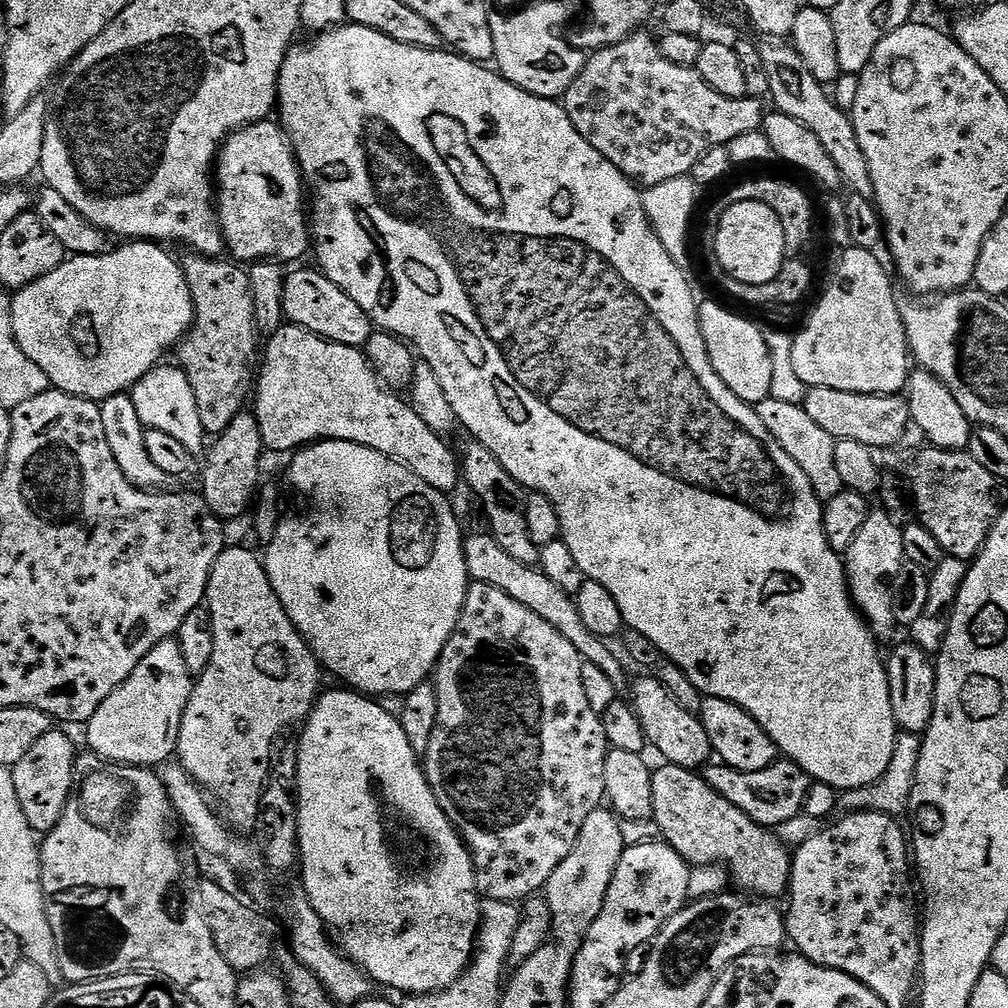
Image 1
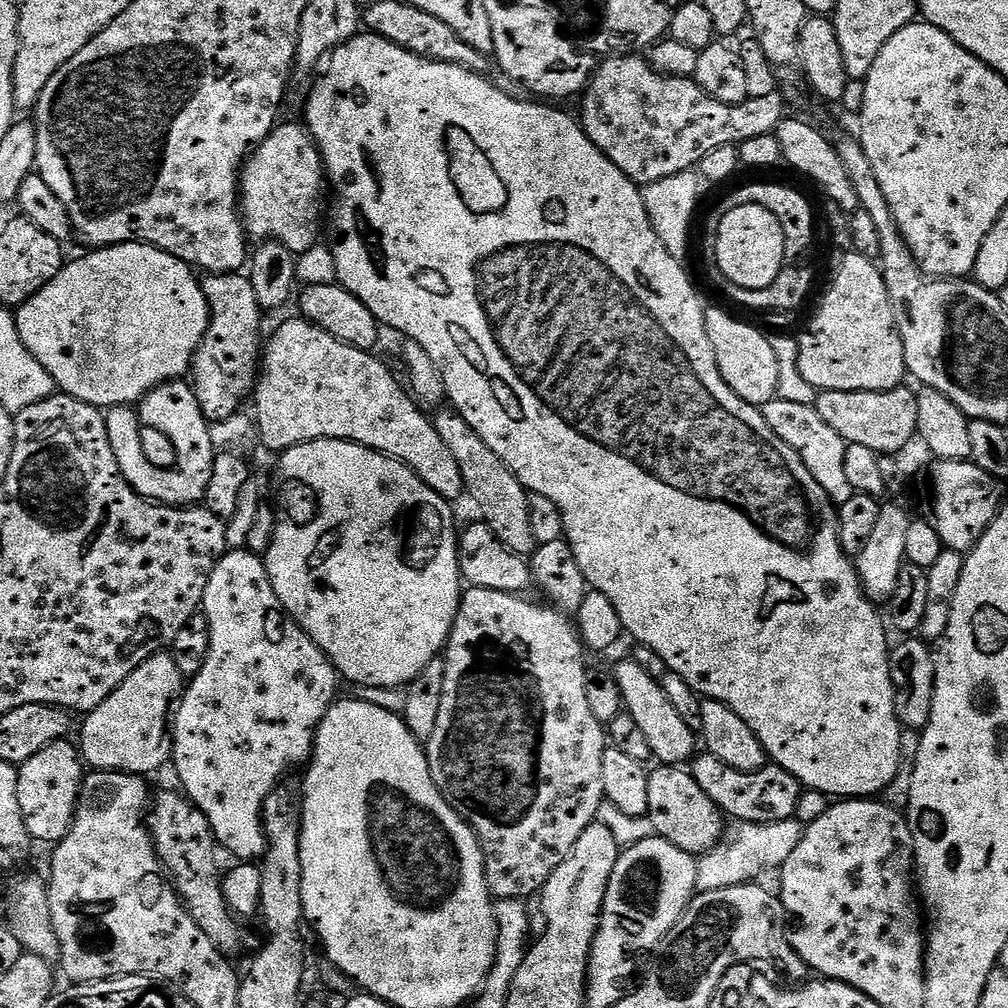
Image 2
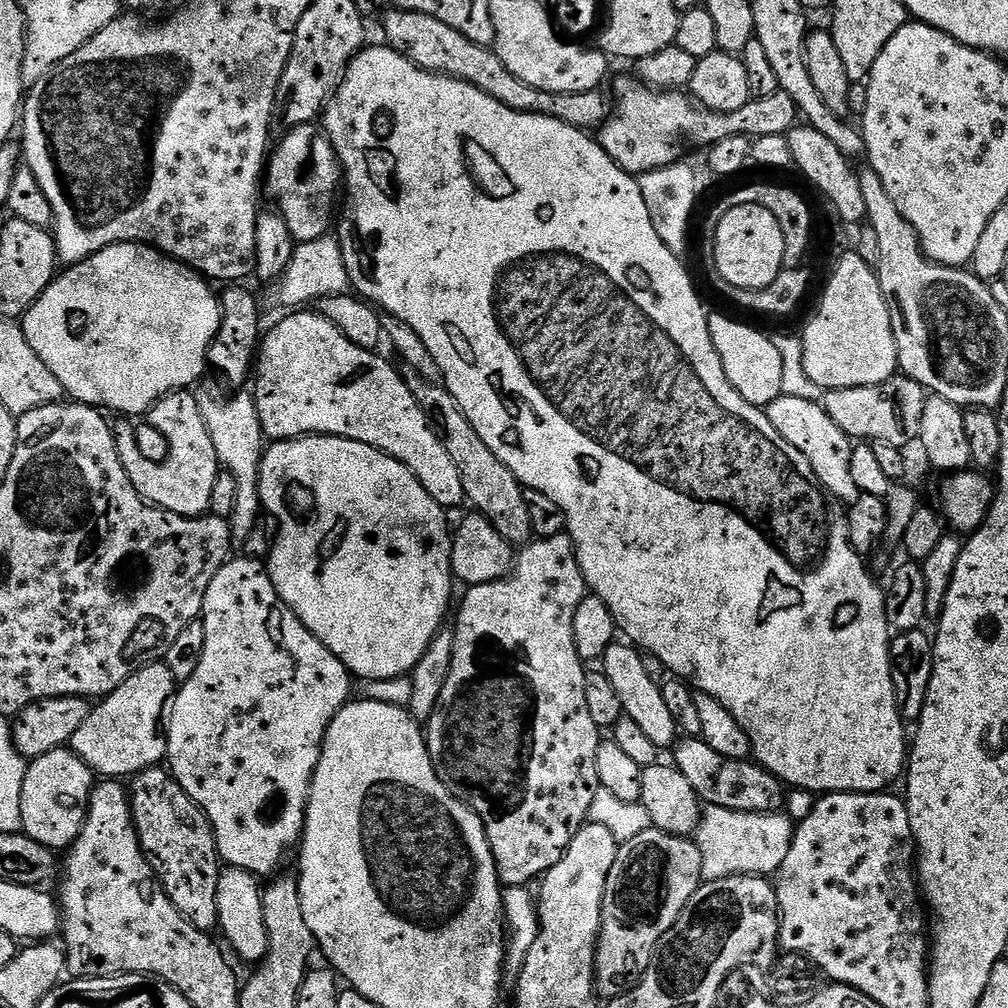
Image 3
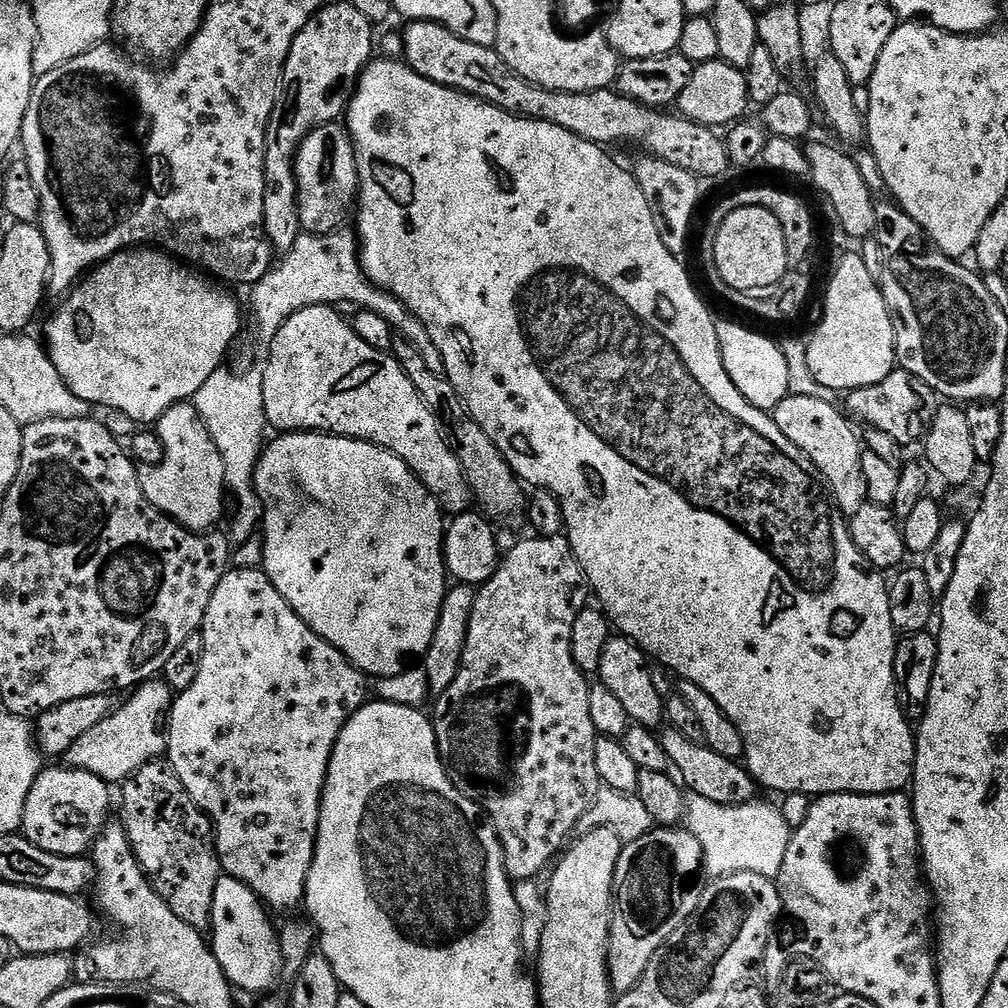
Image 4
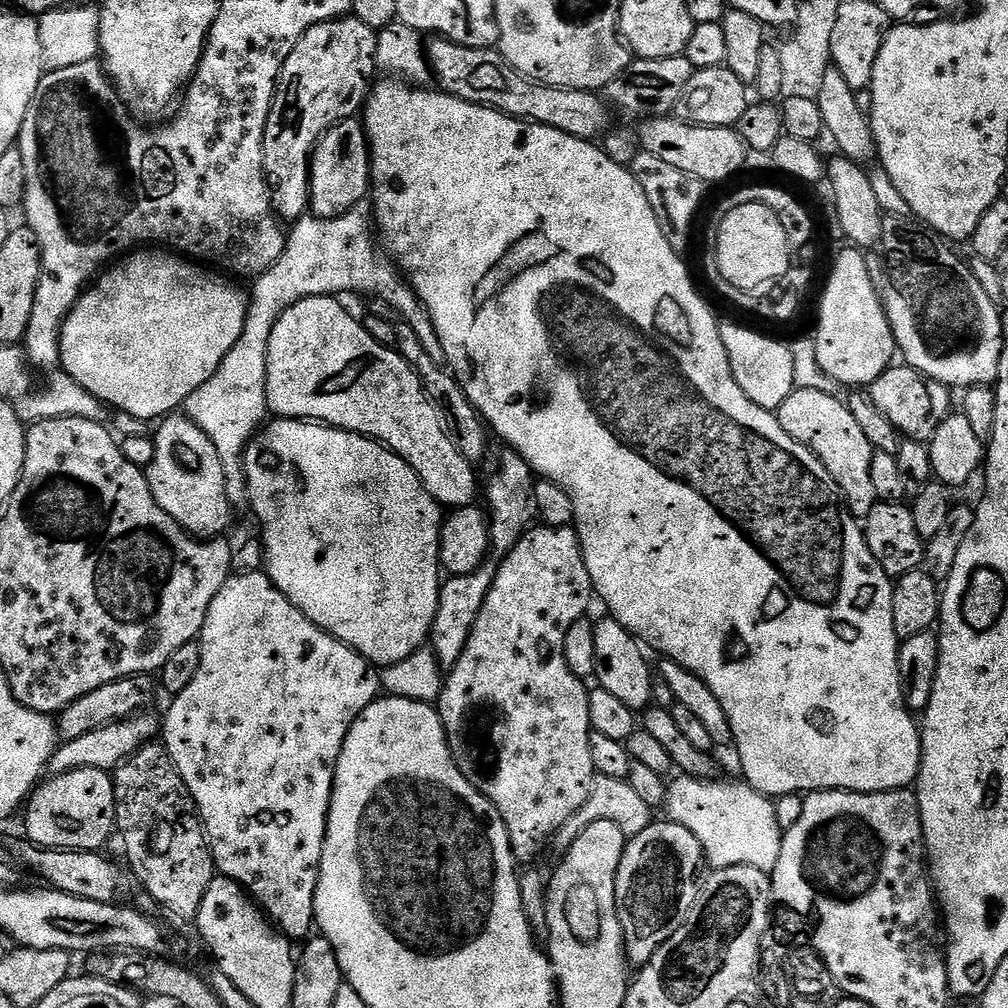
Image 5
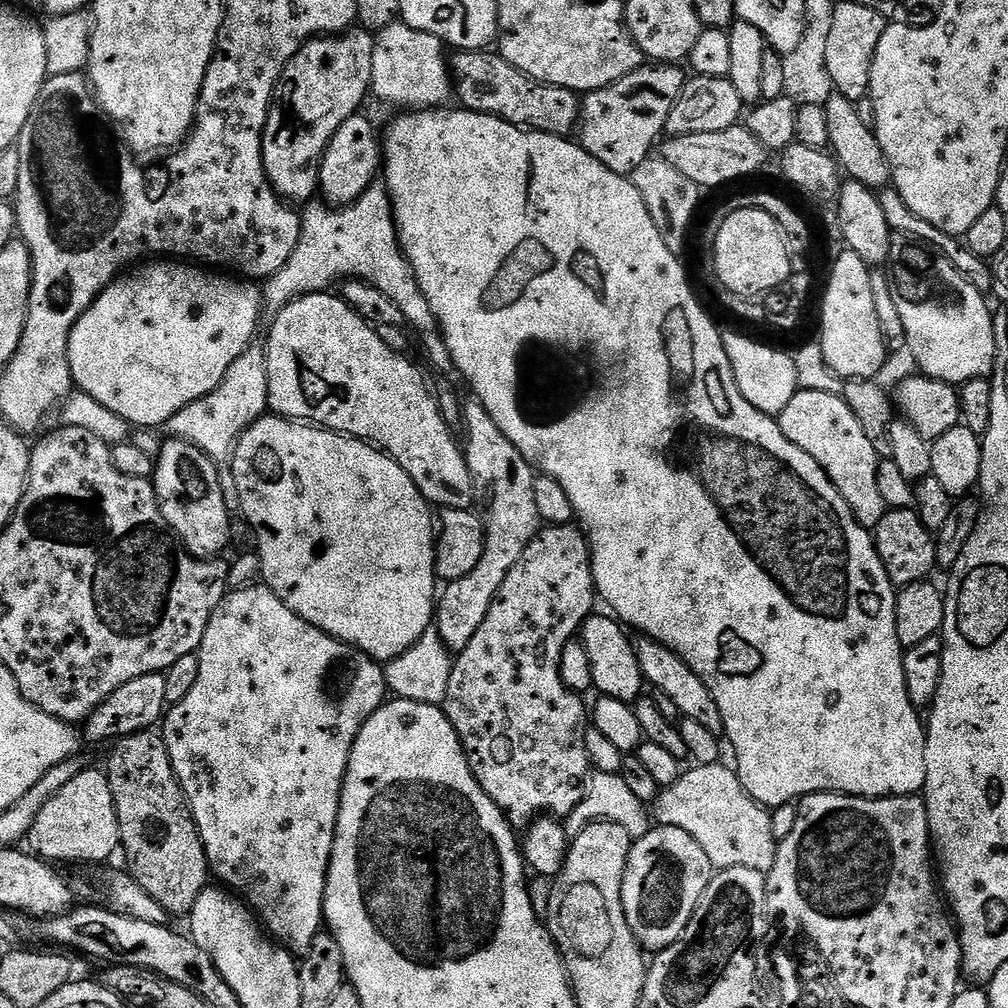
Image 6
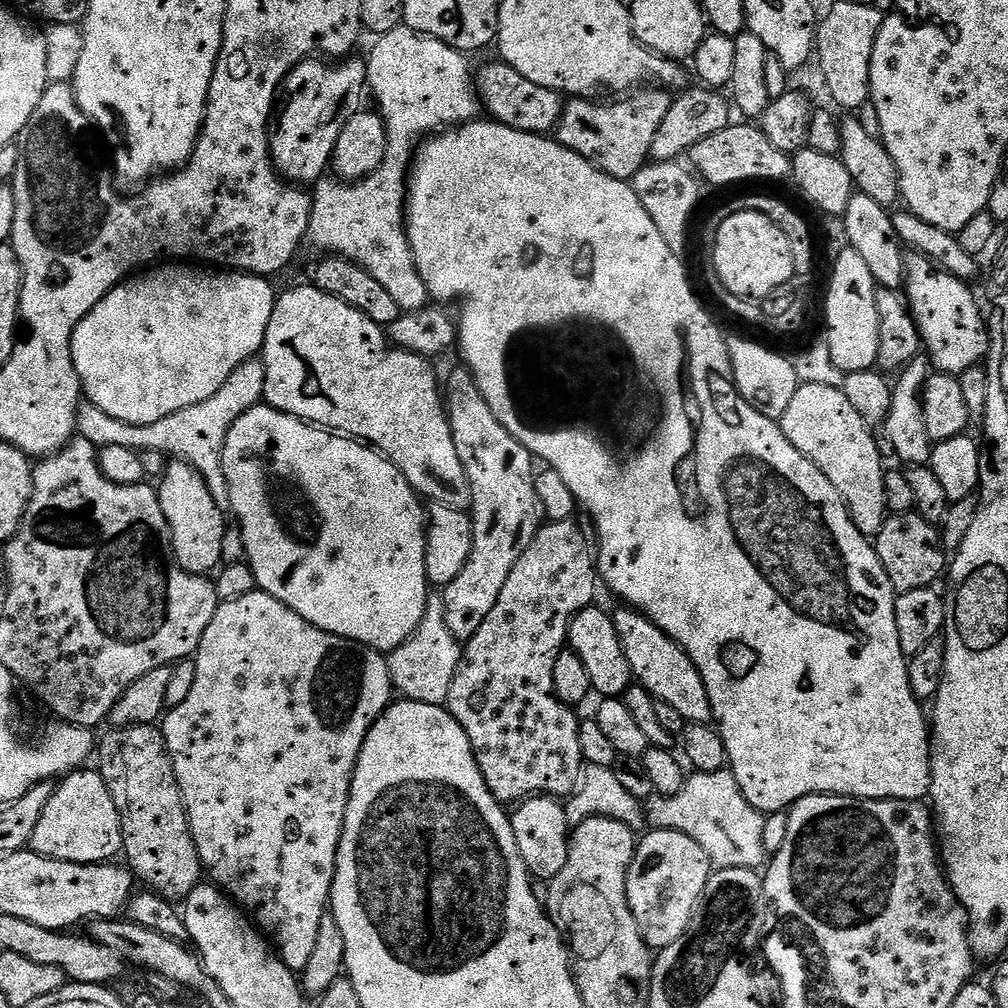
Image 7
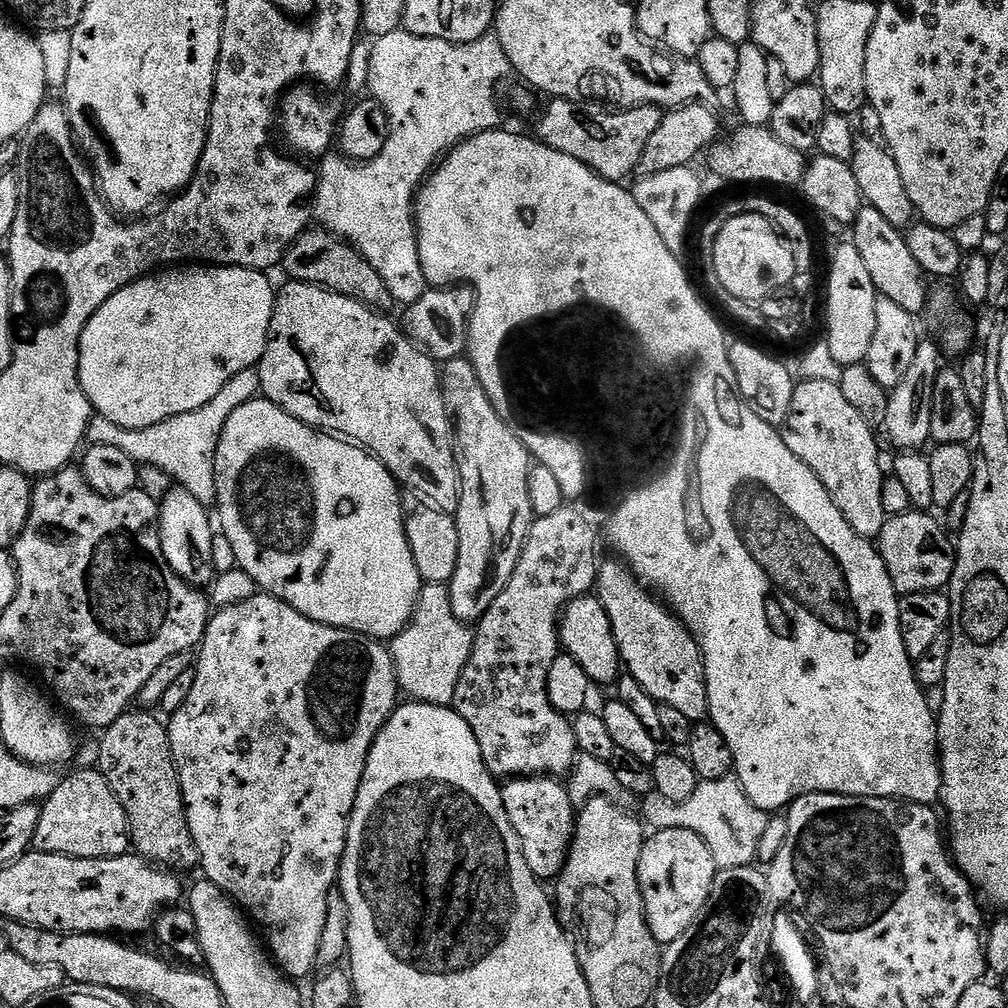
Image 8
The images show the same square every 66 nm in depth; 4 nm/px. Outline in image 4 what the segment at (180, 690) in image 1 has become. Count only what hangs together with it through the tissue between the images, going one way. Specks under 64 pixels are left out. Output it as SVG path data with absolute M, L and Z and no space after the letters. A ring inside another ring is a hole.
M153 678L144 681L129 696L132 697L121 708L120 705L113 707L111 714L102 718L94 730L86 730L86 734L82 734L82 738L70 746L66 760L71 767L80 768L109 782L123 782L142 765L165 755L168 746L166 725L174 699L171 686L164 683L163 679Z

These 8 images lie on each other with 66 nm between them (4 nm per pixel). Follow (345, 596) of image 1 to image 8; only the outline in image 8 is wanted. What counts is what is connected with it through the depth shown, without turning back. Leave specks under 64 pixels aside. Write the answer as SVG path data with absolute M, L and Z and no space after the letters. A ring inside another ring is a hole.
M263 398L246 402L246 406L238 406L238 410L230 414L216 447L214 508L215 511L220 511L218 528L234 546L234 558L239 568L246 574L250 574L250 578L254 578L257 589L286 601L291 608L298 610L306 618L319 624L328 624L332 628L357 632L359 636L368 636L371 640L381 642L391 642L412 620L413 614L416 613L416 603L420 601L422 587L418 566L414 566L414 554L410 550L404 500L400 497L400 491L402 491L401 485L392 471L371 452L335 434L309 428L301 420L291 416L285 408L280 408Z

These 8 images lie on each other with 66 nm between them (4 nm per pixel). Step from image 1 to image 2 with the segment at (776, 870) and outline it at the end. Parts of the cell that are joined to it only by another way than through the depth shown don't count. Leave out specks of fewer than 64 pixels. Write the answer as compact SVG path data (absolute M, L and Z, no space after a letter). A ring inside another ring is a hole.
M656 766L648 773L649 801L647 818L653 823L655 835L674 842L680 850L703 854L716 847L724 834L726 817L720 807L710 802L702 786L694 782L691 771L684 766Z

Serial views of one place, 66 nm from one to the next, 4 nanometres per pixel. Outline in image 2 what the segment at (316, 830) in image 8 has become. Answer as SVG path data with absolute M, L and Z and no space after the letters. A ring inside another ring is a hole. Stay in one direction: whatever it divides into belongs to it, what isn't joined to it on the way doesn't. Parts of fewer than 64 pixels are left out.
M229 550L214 566L210 578L206 582L206 594L202 605L204 617L210 626L210 650L206 654L206 662L196 676L191 677L190 683L185 687L183 696L178 701L174 712L174 719L170 724L172 734L171 763L176 764L176 776L180 779L179 787L183 795L187 796L197 808L206 814L212 827L212 835L219 847L236 855L240 862L256 862L263 857L266 841L264 839L264 825L260 823L260 812L264 809L266 798L270 790L274 790L281 780L289 775L291 768L307 765L312 758L312 741L316 738L316 727L330 710L330 706L338 699L336 693L336 680L338 673L334 665L326 658L322 650L318 650L301 628L292 621L292 617L285 612L282 602L278 602L278 594L274 594L274 586L270 586L270 578L266 574L263 559L257 553L247 550Z

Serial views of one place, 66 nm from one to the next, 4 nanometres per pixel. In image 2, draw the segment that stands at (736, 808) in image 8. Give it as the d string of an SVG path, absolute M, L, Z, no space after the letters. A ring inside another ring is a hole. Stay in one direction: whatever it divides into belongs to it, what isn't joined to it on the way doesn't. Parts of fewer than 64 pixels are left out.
M795 818L769 824L741 820L729 823L720 838L720 843L699 857L697 893L726 890L726 886L738 886L755 881L767 868L783 868L786 858L794 854L798 842L804 837L804 830L805 825Z

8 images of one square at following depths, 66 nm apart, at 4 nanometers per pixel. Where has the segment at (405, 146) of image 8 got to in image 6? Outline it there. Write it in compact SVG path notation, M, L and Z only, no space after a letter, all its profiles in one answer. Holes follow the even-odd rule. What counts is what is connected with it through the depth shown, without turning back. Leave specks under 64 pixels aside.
M397 22L386 26L375 33L374 66L372 67L373 97L394 104L398 110L435 110L449 103L454 96L454 77L450 71L450 60L446 53L446 46L434 34L426 34L422 30L414 30L409 24ZM373 183L352 204L331 208L323 199L313 198L303 205L300 237L298 246L294 246L294 254L290 254L282 270L263 281L263 311L269 314L280 312L290 301L331 289L335 280L340 282L345 278L364 280L386 294L405 314L407 323L424 338L429 362L440 372L453 371L452 355L434 310L430 310L430 302L426 302L426 294L422 294L422 286L418 286L418 278L414 278L414 270L404 257L392 217L392 200L383 183Z

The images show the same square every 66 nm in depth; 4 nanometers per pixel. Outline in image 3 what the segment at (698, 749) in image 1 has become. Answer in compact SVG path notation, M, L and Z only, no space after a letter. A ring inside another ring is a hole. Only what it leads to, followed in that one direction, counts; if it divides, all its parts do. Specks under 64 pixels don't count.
M617 642L610 646L610 650L606 650L602 671L606 678L610 678L614 691L618 693L624 715L634 718L636 725L650 737L654 746L662 750L671 749L677 743L678 729L670 709L666 707L666 698L662 698L660 685L650 678L650 674L646 674L644 656L631 643Z

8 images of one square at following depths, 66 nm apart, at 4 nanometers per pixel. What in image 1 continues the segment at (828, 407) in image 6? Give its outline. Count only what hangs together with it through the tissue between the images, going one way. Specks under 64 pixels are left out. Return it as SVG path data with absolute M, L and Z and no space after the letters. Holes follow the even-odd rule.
M769 398L758 402L754 407L758 418L762 418L762 426L766 426L770 434L774 434L778 446L782 446L782 450L786 450L786 454L790 454L790 458L798 462L798 467L804 471L806 478L810 478L820 501L827 502L834 498L834 494L845 491L842 478L838 475L838 466L834 462L834 446L837 440L811 420L803 404L778 402Z

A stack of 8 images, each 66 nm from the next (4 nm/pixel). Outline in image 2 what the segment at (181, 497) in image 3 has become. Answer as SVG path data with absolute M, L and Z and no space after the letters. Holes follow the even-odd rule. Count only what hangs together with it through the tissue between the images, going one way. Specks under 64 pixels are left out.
M183 379L170 380L166 384L158 385L153 392L147 392L138 405L138 411L140 411L141 421L135 413L136 410L129 405L109 408L104 415L107 438L114 453L114 460L120 467L122 478L126 478L126 482L145 500L169 506L199 505L206 494L206 486L210 486L210 474L214 474L214 462L218 450L212 445L212 429L209 420L202 414L202 410L198 406L196 389L192 387L191 383L185 382ZM143 427L162 430L162 434L166 434L166 438L170 438L176 451L175 468L159 468L147 460L142 449L141 430Z

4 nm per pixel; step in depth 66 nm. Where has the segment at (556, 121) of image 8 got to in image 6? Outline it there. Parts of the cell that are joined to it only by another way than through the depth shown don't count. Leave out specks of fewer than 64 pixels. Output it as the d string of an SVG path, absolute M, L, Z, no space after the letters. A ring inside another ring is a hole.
M648 62L626 74L626 78L618 78L618 82L610 86L587 93L580 105L580 147L619 176L638 170L642 162L650 159L658 141L665 135L670 110L674 110L674 102L678 102L684 89L686 72L683 71L683 67L672 62Z

